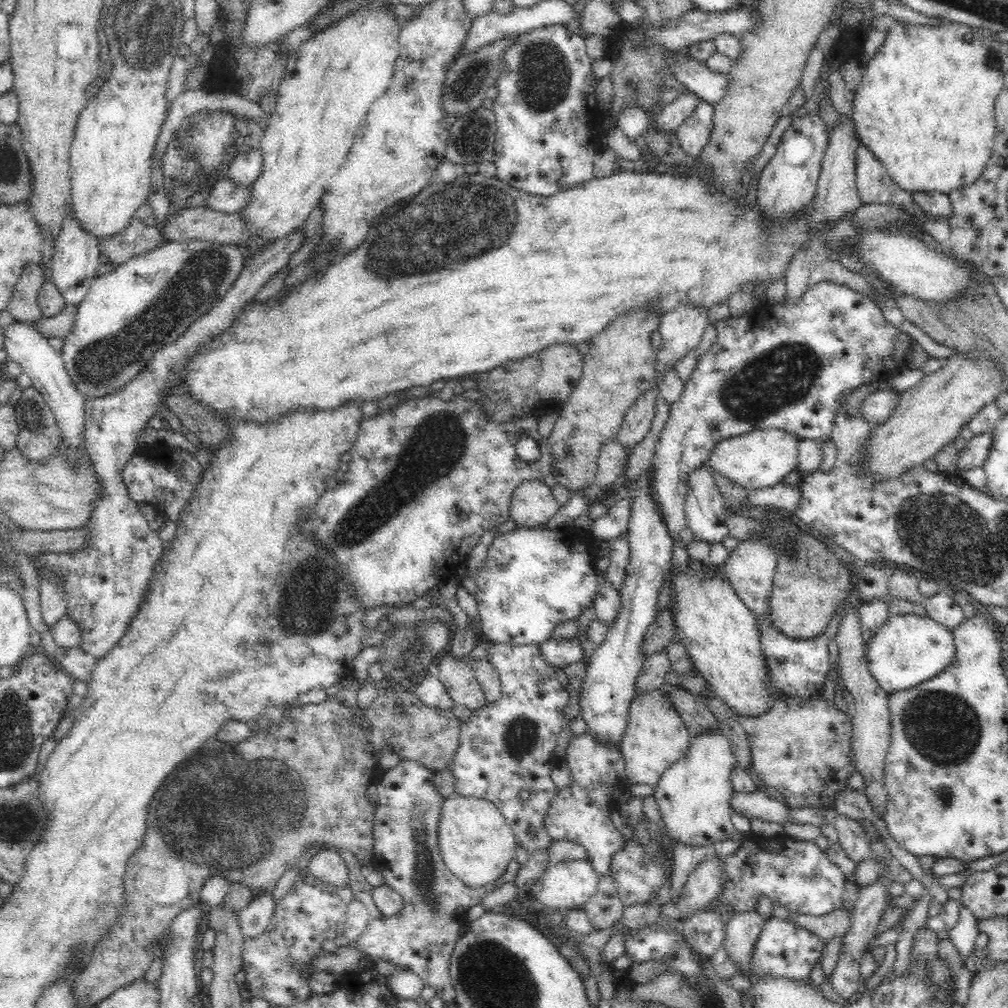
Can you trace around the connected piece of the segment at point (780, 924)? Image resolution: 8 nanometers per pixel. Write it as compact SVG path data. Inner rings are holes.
M770 918L765 921L762 933L755 945L753 972L759 976L792 978L799 982L810 980L814 964L820 962L825 944L811 931L782 919Z

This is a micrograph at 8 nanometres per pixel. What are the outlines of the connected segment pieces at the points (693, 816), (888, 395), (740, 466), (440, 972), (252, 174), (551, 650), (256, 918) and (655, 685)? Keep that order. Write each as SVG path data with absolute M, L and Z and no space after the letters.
M720 728L700 732L691 738L684 756L662 774L658 786L653 789L660 819L673 841L700 846L717 844L727 836L736 837L738 844L746 838L742 834L735 836L730 822L730 800L735 792L730 774L737 765L731 741Z
M883 385L880 389L864 397L860 406L860 416L872 425L884 422L893 413L899 393Z
M777 428L754 430L718 442L706 464L720 477L728 478L728 481L737 483L747 490L766 489L780 484L786 474L796 472L799 440L797 436Z
M402 760L396 768L392 768L392 770L386 770L386 772L382 775L382 778L379 780L378 785L378 808L374 809L374 854L373 854L373 862L371 863L376 869L384 875L384 879L386 879L386 884L396 890L396 892L402 895L402 899L404 899L404 906L398 914L394 914L394 916L389 917L376 917L374 920L370 920L368 926L362 931L360 934L360 938L355 941L350 942L350 946L356 947L356 950L360 951L360 953L364 955L368 955L368 957L378 957L383 958L383 960L388 960L393 964L398 964L399 966L406 966L416 977L419 977L422 980L422 983L425 986L431 987L438 998L442 999L443 1004L455 1003L455 991L453 985L451 984L451 975L449 974L449 967L451 962L451 957L453 951L455 950L456 944L459 942L461 938L461 926L465 924L465 912L470 908L470 906L477 904L487 892L491 891L496 885L511 881L512 877L518 872L520 867L518 863L516 863L516 859L512 860L508 866L508 870L506 870L506 874L500 878L500 880L496 880L494 884L488 884L488 886L484 886L484 888L470 888L468 885L463 884L461 880L458 880L443 863L439 846L437 845L437 824L439 821L439 816L441 813L441 804L444 802L443 798L439 797L439 794L435 791L434 783L434 772L430 772L426 770L423 766L417 764L413 760Z
M259 148L256 150L250 150L250 152L244 152L236 155L227 166L227 173L225 176L220 176L222 179L231 180L236 186L250 186L255 178L258 178L262 168L262 157Z
M574 635L572 638L561 639L551 636L545 641L539 642L539 647L540 651L542 651L542 657L550 665L554 665L554 668L565 668L568 664L584 660L586 656L586 650L580 643L577 635Z
M271 892L256 896L246 908L238 912L239 927L245 938L263 936L272 924L272 916L276 904L272 900Z
M663 651L645 657L635 682L635 696L644 696L664 686L664 675L671 672L671 664Z

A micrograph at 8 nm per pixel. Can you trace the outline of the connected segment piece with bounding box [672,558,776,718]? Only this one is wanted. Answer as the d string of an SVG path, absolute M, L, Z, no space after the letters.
M690 558L687 569L674 579L675 636L690 653L694 666L709 688L736 716L764 716L776 698L768 685L770 671L762 651L758 619L733 590L728 578L722 578L711 566L708 560Z

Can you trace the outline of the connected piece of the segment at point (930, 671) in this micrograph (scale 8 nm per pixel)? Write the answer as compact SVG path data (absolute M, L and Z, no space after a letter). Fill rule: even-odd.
M906 613L889 615L864 648L864 653L868 657L870 672L880 687L889 693L918 686L944 672L956 658L956 645L952 631L938 624L928 614L918 616L918 613Z

